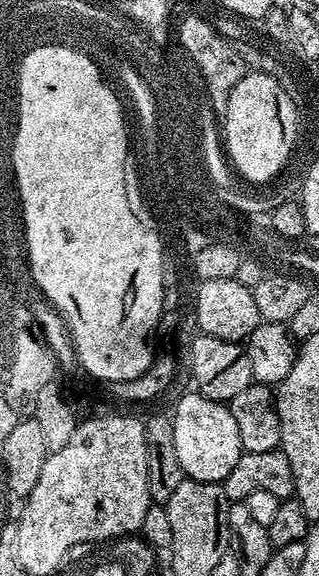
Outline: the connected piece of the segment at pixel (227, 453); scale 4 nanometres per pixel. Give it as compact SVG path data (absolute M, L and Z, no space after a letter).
M196 393L185 395L171 411L173 424L173 459L195 481L224 484L227 473L235 469L235 461L243 453L239 441L239 427L226 404Z

